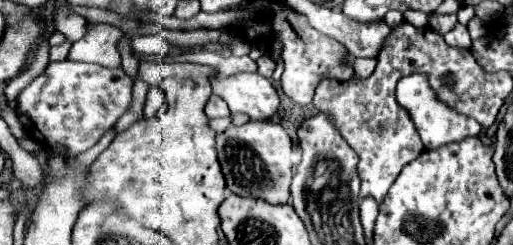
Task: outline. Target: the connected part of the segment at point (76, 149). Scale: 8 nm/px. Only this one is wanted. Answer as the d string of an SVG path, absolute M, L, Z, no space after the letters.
M57 61L49 63L45 73L37 77L17 97L17 115L25 133L37 143L45 143L61 155L77 155L93 147L121 115L131 107L133 79L121 69L97 63Z

